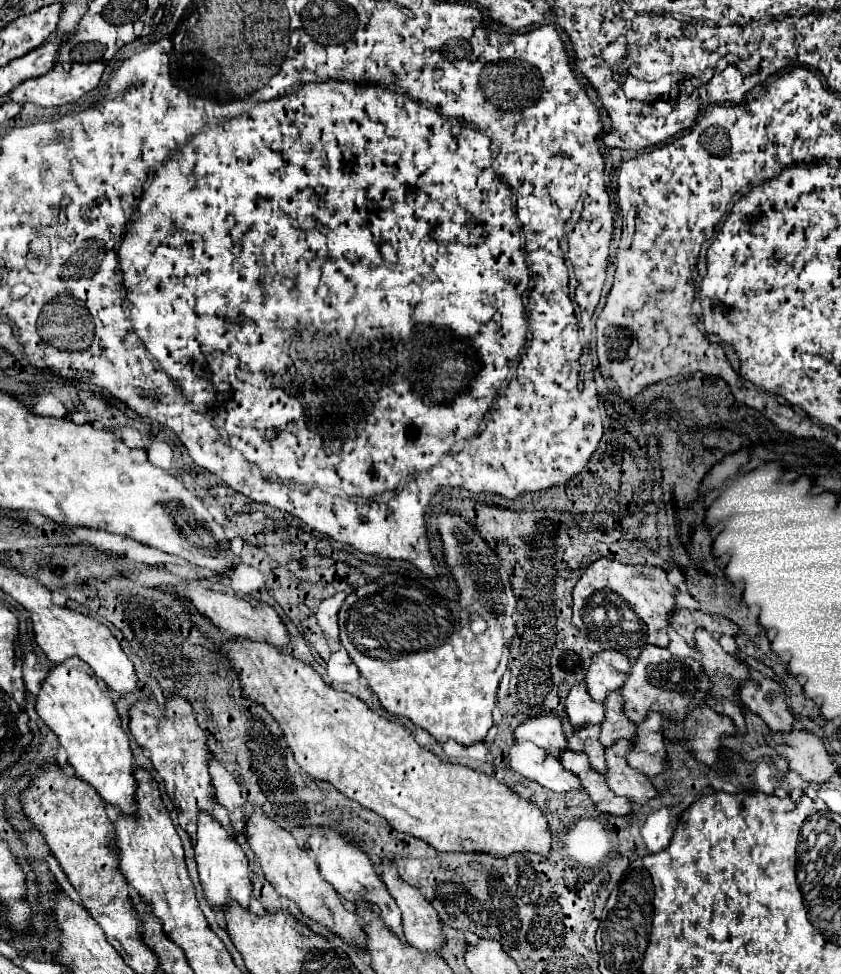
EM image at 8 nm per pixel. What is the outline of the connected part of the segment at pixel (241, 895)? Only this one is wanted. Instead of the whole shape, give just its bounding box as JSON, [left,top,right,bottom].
[194,813,252,907]

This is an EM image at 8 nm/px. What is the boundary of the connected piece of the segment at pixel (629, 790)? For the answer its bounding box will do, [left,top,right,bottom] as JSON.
[604,739,658,803]

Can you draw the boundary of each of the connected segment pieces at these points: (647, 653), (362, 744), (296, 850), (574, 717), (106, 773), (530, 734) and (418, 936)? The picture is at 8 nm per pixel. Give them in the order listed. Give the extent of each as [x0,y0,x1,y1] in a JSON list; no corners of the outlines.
[[620,645,710,723],[222,639,550,857],[246,807,366,943],[566,685,604,727],[36,657,136,813],[514,715,566,755],[378,859,444,953]]

